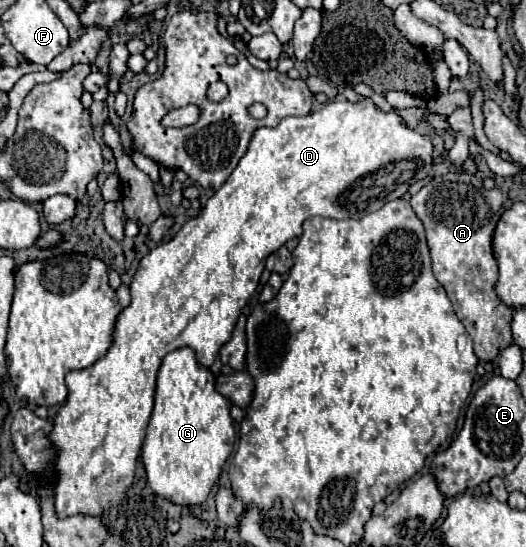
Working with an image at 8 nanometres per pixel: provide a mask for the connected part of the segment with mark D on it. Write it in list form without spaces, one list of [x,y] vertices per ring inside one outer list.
[[[370,97],[358,103],[334,99],[306,117],[286,117],[274,129],[260,127],[234,173],[208,199],[200,215],[190,219],[174,239],[156,245],[142,257],[130,285],[130,307],[122,309],[116,319],[114,343],[108,353],[92,367],[66,375],[68,399],[56,415],[50,433],[50,439],[58,447],[58,461],[54,465],[58,477],[54,497],[58,517],[76,513],[100,515],[108,507],[118,505],[132,485],[154,405],[156,373],[166,353],[192,347],[198,361],[210,367],[220,347],[230,339],[244,305],[256,293],[264,261],[270,253],[278,251],[288,239],[300,237],[302,223],[308,217],[360,219],[380,209],[384,203],[404,197],[412,183],[430,175],[432,149],[432,139],[406,127],[396,107],[382,111]]]

